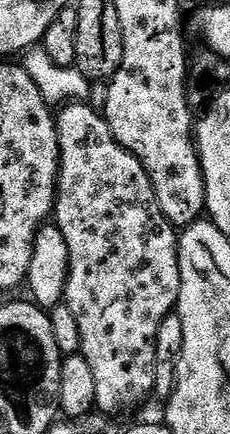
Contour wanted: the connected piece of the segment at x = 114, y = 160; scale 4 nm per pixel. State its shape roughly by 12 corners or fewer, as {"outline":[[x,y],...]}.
{"outline":[[87,102],[55,116],[65,305],[116,414],[155,392],[179,237]]}

